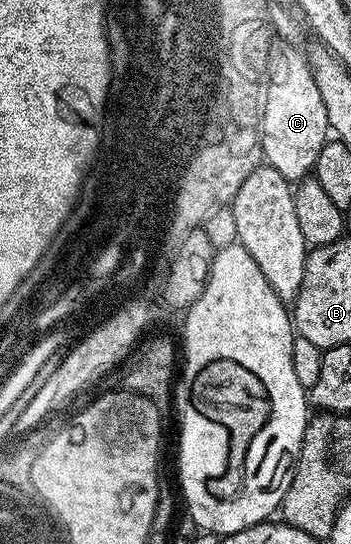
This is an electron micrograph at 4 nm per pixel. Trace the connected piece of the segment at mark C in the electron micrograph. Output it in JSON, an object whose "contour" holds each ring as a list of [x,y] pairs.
{"contour":[[[275,43],[270,46],[265,88],[267,98],[263,112],[263,128],[259,130],[263,144],[263,161],[270,168],[281,171],[284,182],[298,183],[314,170],[317,155],[321,155],[321,147],[329,140],[324,100],[321,99],[320,88],[317,87],[313,71],[300,48],[284,43]]]}

